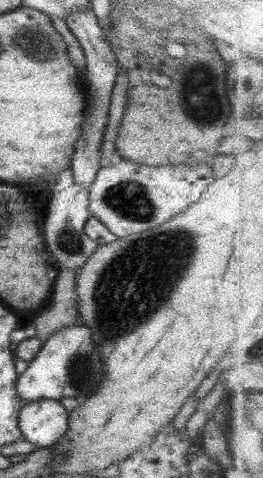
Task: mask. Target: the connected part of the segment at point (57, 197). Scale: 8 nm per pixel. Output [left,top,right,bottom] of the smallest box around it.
[43,184,98,269]

